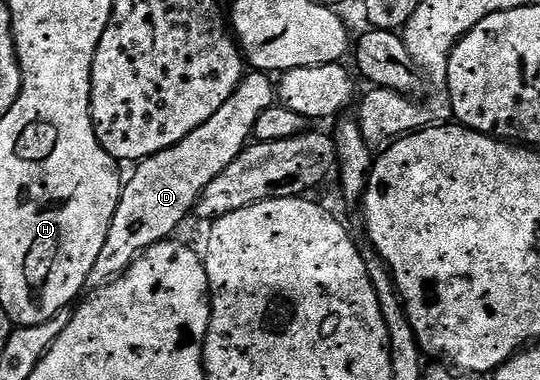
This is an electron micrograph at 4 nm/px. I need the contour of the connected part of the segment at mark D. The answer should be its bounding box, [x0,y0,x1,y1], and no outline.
[87,72,275,291]

